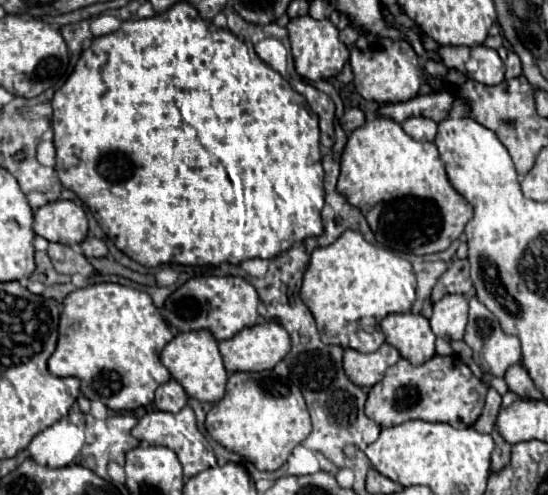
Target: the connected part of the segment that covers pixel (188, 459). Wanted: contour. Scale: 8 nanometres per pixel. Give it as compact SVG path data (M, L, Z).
M185 405L179 413L163 413L163 411L151 411L145 417L139 419L137 427L133 429L133 435L139 441L147 441L149 445L165 445L171 451L177 453L181 465L183 465L183 473L185 477L193 477L209 467L217 465L213 447L209 445L209 441L205 439L205 435L197 429L197 421L195 421L195 413L189 405Z

